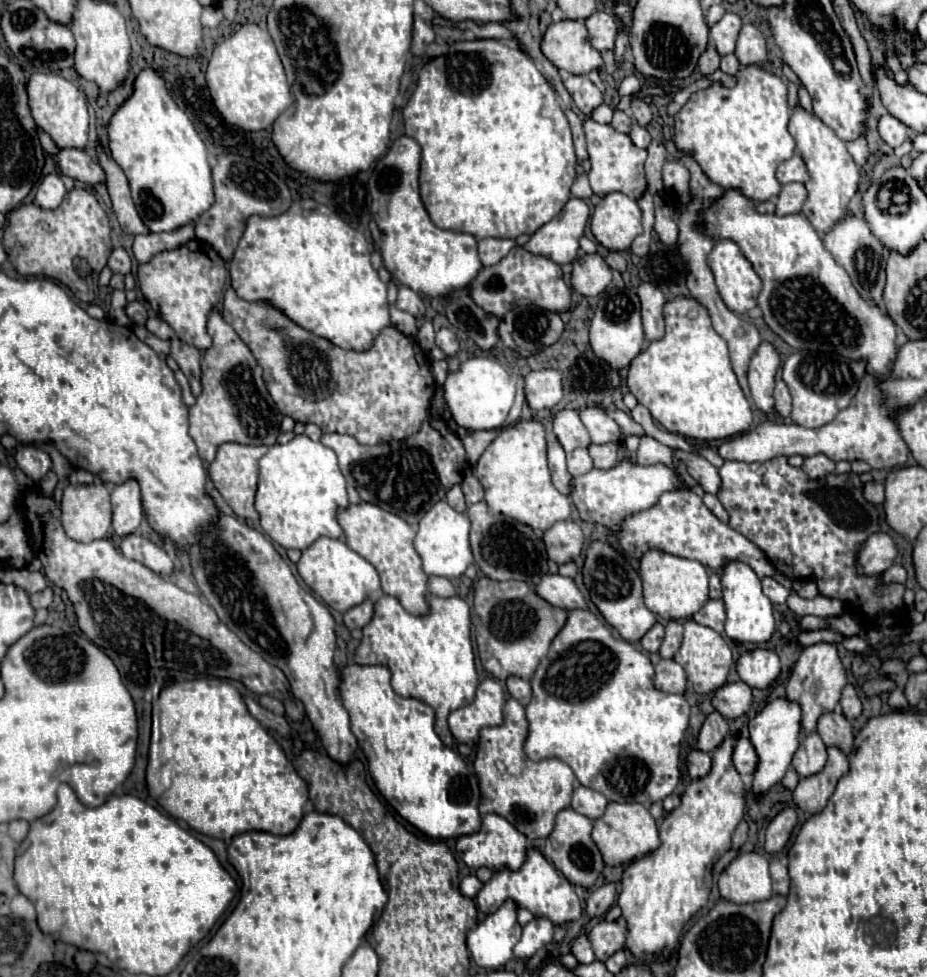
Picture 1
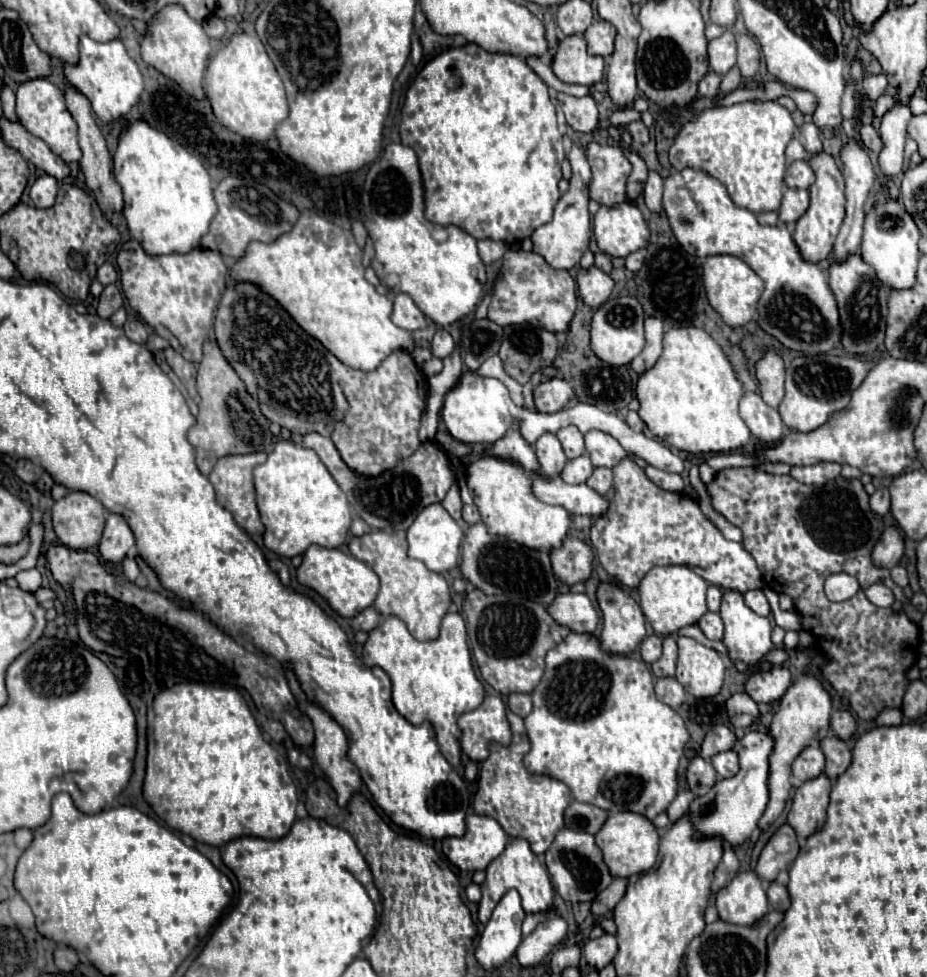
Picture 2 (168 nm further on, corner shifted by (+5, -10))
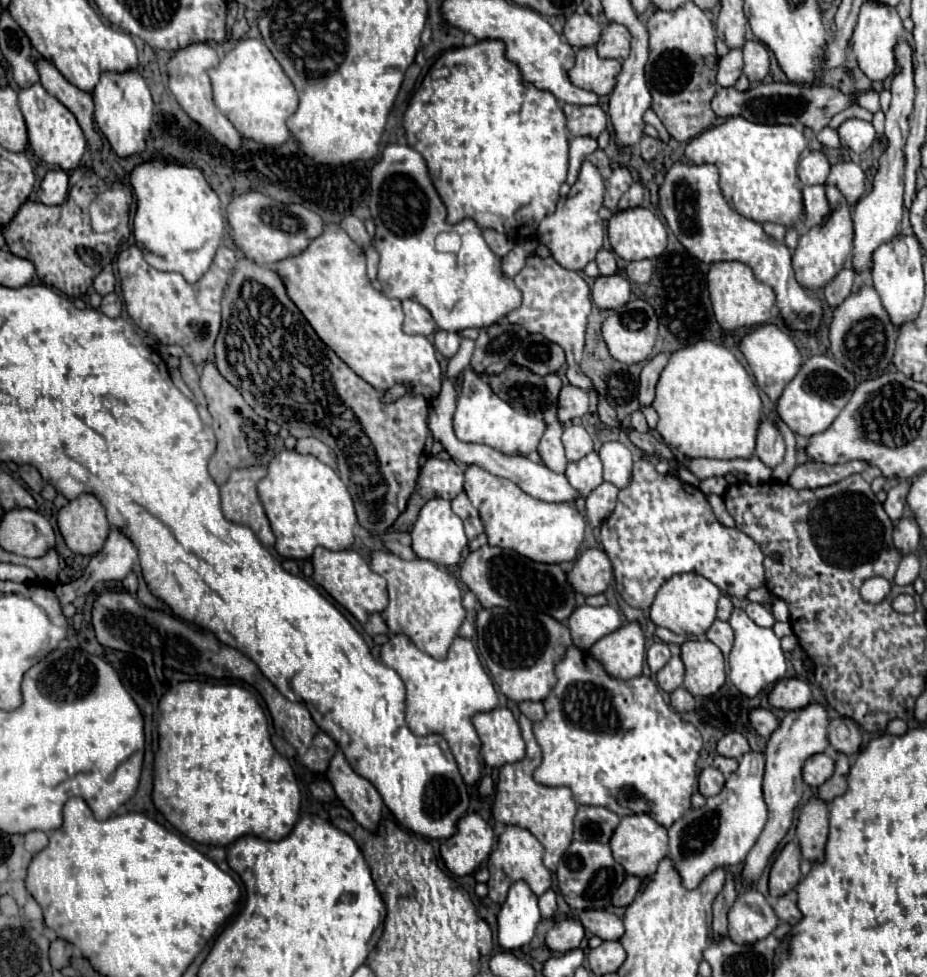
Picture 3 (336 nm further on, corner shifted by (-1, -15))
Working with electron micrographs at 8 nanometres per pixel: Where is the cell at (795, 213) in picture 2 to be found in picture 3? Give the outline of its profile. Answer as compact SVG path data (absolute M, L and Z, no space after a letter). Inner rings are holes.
M823 185L803 187L803 207L805 207L805 219L803 219L805 229L811 229L817 223L821 223L821 219L829 213L825 187Z

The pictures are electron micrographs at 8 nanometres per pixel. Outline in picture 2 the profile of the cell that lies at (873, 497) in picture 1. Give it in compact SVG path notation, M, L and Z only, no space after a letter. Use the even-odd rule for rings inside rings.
M879 488L879 490L871 496L871 508L873 508L877 514L881 514L881 516L885 516L885 514L889 512L889 508L891 508L891 498L889 498L889 490L887 490L887 488Z

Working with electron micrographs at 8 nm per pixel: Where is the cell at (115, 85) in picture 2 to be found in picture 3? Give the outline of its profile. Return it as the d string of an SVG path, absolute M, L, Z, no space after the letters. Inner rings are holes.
M129 69L123 73L103 71L99 83L93 89L93 103L95 121L119 157L127 157L145 149L145 139L149 137L153 119L153 99L145 79L137 69Z

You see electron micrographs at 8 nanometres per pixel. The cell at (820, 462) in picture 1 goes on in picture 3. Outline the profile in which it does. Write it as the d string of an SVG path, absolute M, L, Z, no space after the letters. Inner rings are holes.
M807 461L799 467L795 467L795 471L789 477L789 485L795 489L817 489L817 487L837 483L849 475L861 473L865 467L867 467L867 463L863 463L863 461L851 461L851 463L843 463L843 465L825 465L825 463Z

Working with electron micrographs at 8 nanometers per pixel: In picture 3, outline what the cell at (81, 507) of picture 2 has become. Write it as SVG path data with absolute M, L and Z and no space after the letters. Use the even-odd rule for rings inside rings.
M79 495L69 501L59 509L57 525L67 547L79 555L99 553L109 533L105 509L95 495Z

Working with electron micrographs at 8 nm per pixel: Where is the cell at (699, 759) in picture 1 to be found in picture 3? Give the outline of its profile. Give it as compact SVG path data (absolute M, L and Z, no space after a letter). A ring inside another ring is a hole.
M705 767L699 775L699 793L703 797L711 797L711 795L717 795L721 791L725 783L725 777L719 769L715 767Z

